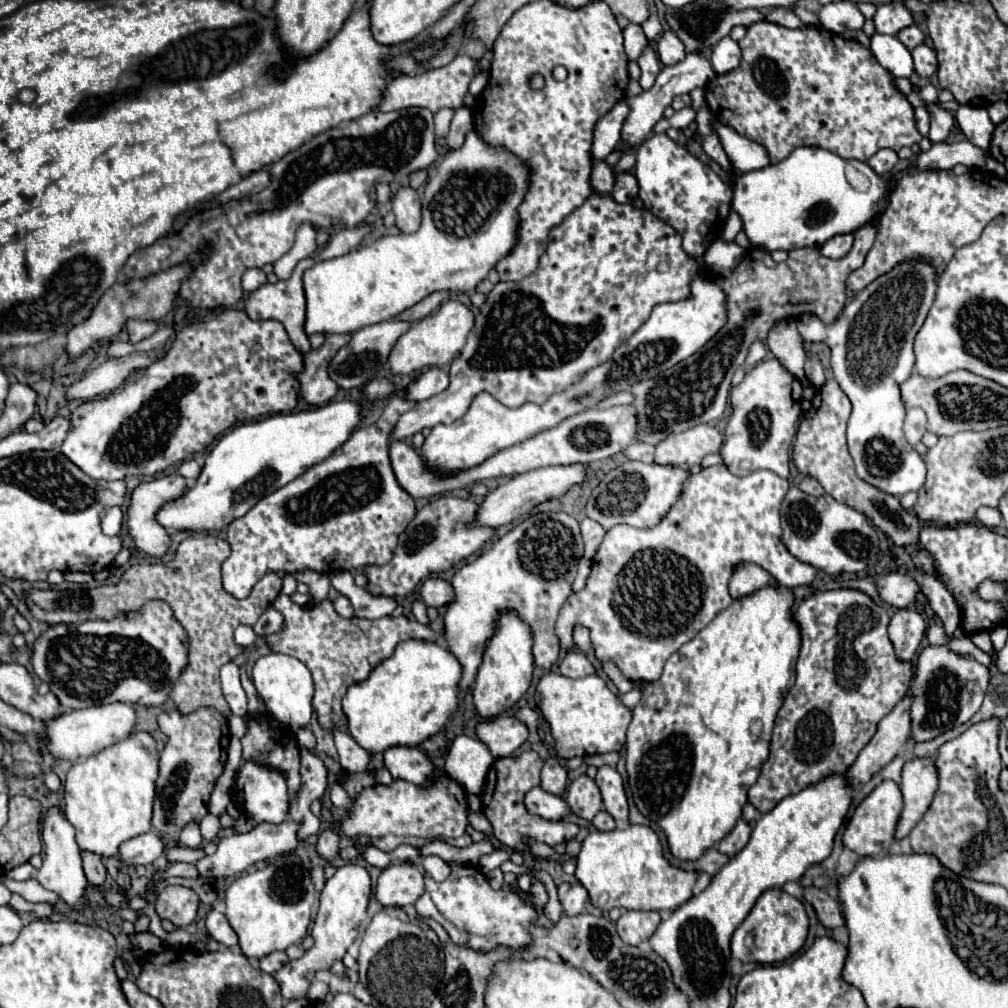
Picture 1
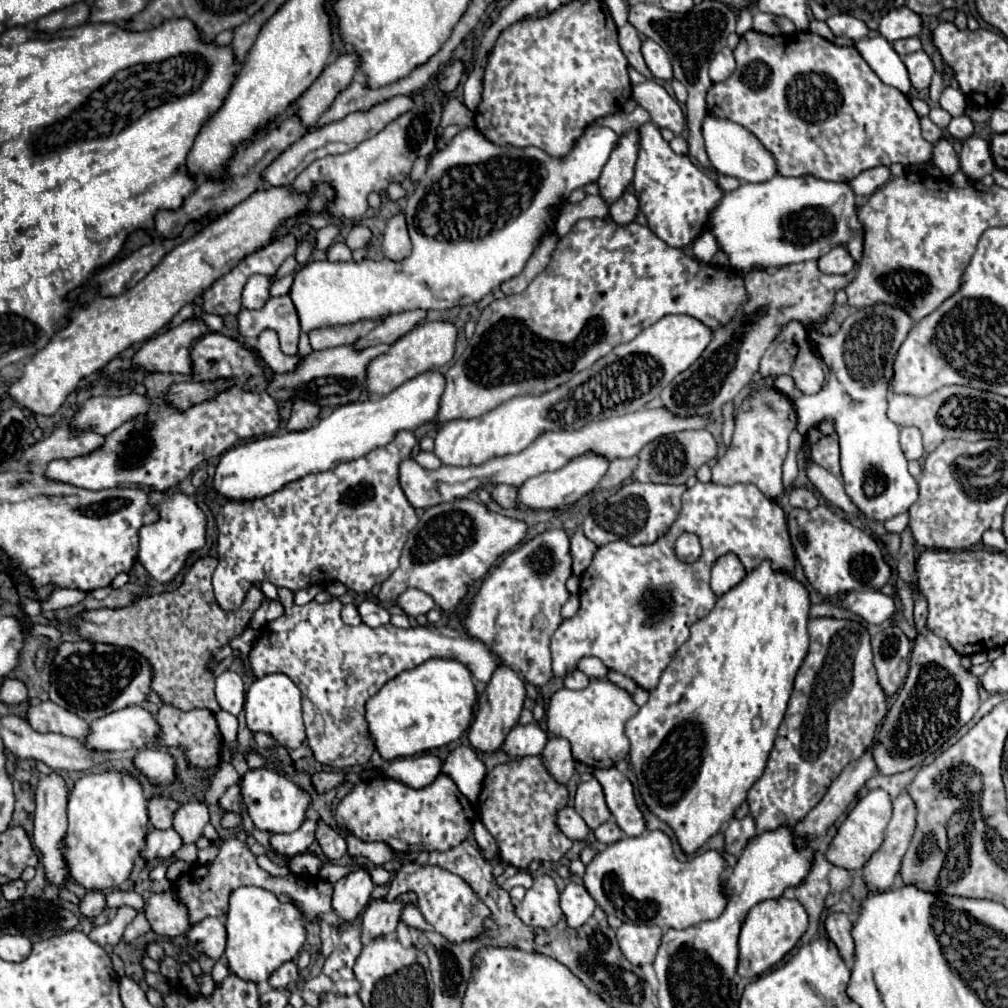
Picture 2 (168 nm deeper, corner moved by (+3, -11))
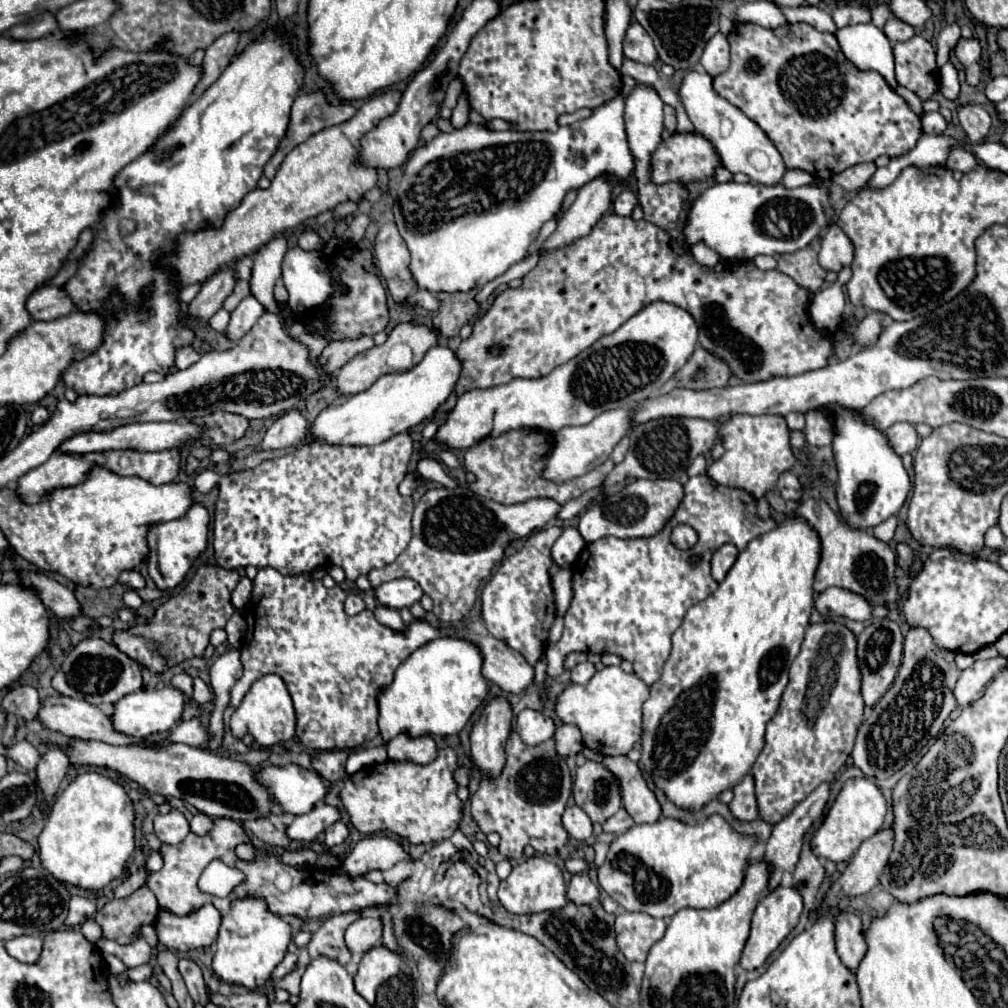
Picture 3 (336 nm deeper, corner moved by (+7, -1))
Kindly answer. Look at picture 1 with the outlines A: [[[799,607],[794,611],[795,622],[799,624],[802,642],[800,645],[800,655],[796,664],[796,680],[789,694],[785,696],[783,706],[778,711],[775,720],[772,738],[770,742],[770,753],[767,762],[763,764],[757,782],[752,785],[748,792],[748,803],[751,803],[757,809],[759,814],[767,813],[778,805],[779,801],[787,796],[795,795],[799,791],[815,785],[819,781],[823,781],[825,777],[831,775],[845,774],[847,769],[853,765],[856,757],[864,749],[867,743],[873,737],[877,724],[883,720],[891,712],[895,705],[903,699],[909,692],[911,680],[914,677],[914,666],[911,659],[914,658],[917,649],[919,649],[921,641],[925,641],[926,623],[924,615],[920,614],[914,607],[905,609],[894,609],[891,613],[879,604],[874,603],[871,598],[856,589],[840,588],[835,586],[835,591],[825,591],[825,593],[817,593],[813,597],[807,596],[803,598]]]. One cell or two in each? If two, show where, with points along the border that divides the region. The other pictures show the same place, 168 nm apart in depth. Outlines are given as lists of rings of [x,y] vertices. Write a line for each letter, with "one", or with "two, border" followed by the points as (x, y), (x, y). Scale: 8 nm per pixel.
A: two, border (890, 613), (886, 632), (894, 653), (900, 660), (910, 662)

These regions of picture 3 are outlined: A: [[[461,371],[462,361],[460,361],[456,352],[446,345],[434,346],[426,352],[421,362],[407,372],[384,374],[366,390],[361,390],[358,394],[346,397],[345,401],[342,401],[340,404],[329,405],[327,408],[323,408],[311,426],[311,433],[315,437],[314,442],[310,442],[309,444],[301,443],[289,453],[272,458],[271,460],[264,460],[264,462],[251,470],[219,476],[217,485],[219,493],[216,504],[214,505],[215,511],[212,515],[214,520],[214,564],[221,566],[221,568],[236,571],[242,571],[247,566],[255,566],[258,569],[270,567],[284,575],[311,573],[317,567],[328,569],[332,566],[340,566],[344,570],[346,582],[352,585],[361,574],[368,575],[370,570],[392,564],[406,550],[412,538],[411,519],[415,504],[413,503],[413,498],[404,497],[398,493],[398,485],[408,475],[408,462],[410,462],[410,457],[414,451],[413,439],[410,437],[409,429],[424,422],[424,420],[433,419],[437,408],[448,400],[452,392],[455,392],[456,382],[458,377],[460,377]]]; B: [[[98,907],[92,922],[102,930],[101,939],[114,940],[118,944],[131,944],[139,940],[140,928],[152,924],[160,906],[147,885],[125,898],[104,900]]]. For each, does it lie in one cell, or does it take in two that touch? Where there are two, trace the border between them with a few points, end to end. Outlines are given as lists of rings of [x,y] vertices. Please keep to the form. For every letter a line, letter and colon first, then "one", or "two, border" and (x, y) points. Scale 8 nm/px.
A: two, border (408, 431), (396, 433), (375, 444), (354, 445), (315, 441)
B: one

